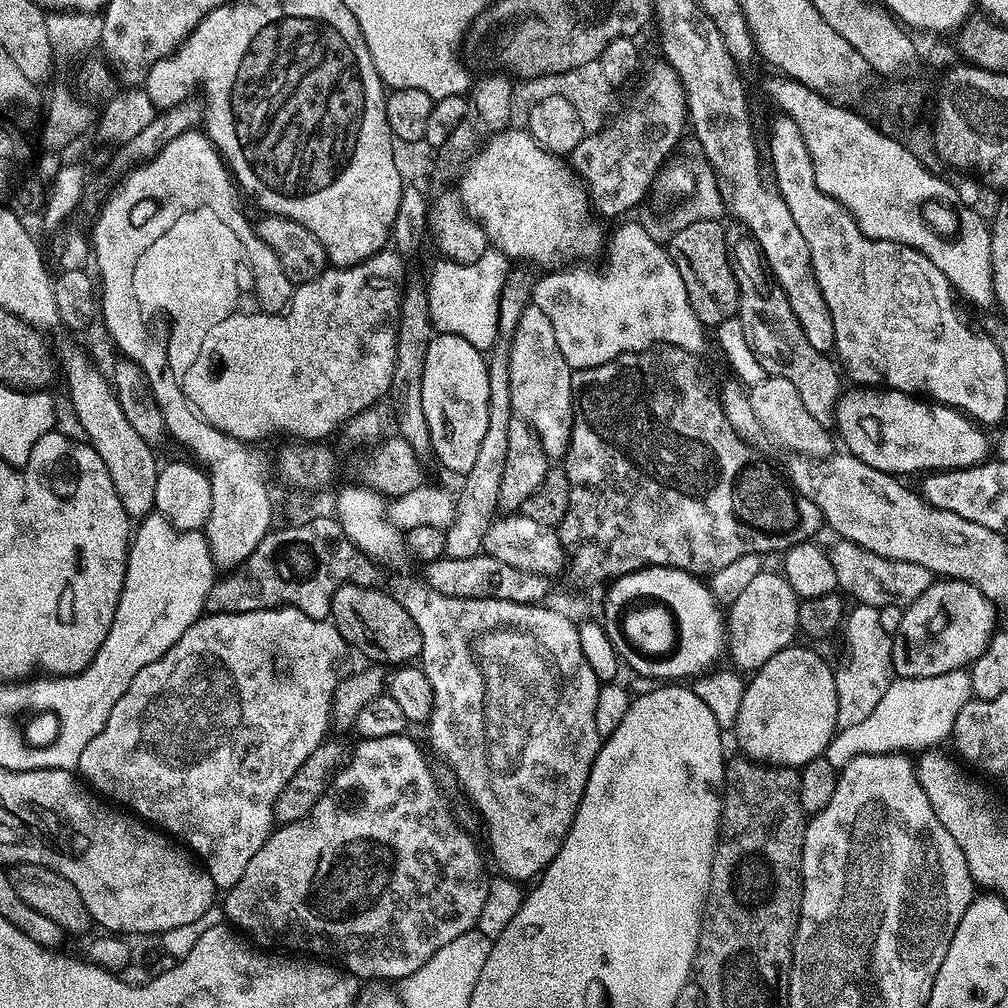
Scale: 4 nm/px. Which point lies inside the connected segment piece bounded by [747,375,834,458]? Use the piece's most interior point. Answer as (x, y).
(776, 405)

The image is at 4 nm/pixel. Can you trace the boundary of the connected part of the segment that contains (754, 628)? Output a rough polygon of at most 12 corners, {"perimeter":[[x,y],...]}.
{"perimeter":[[765,570],[727,609],[726,652],[741,673],[798,636],[800,600]]}

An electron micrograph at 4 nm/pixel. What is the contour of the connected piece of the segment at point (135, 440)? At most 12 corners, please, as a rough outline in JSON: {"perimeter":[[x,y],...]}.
{"perimeter":[[58,348],[83,439],[106,462],[122,510],[156,507],[153,447],[126,422],[105,373]]}

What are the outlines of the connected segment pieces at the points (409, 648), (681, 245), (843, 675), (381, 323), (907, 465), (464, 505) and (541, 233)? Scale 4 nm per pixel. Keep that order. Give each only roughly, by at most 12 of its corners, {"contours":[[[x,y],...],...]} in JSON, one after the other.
{"contours":[[[334,590],[332,625],[349,649],[419,657],[422,634],[387,591]],[[720,220],[666,240],[690,310],[705,326],[740,310]],[[855,605],[835,667],[837,729],[861,723],[892,684],[880,609]],[[405,257],[232,318],[184,396],[235,440],[324,442],[394,378]],[[887,386],[841,391],[834,428],[889,476],[973,468],[985,429]],[[489,355],[488,421],[444,533],[450,560],[481,555],[500,503],[514,418],[507,355]],[[523,127],[489,136],[459,207],[509,261],[606,244],[588,190]]]}

